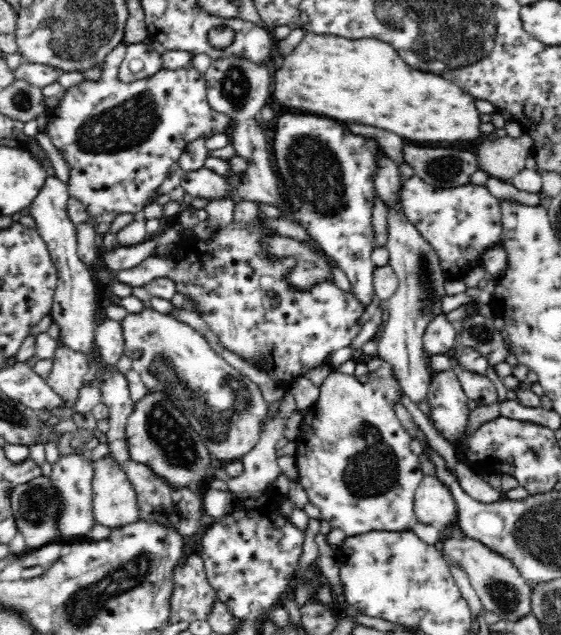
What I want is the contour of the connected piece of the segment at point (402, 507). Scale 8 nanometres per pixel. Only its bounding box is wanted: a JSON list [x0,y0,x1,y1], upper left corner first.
[294,358,424,536]

